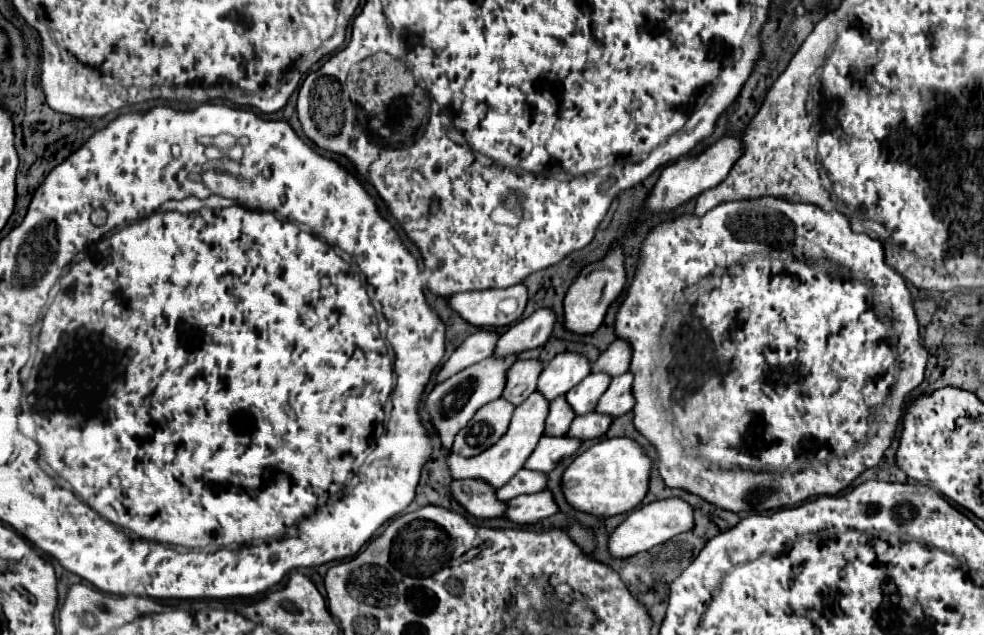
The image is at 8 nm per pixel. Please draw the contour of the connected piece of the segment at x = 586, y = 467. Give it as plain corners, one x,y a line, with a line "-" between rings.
609,438
597,442
569,464
569,468
561,476
561,490
567,504
579,512
593,516
627,514
645,498
649,472
651,460
635,440

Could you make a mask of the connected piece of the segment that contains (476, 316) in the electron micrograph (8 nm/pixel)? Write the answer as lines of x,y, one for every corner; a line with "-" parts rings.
515,284
509,288
491,288
483,292
463,292
447,298
449,308
461,316
465,322
477,328
503,328
521,318
527,304
527,288
523,284

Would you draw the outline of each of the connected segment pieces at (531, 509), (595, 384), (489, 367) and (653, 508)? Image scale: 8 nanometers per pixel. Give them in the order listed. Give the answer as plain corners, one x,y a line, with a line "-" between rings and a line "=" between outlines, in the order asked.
549,490
517,496
507,502
505,518
515,524
537,524
543,518
549,518
557,512
557,504
=
603,372
589,374
581,384
577,384
577,388
569,390
565,400
571,406
571,410
575,412
575,416
593,412
597,406
597,400
601,398
601,394
609,386
609,382
611,382
611,376
607,376
=
509,356
509,358
503,358
503,360
495,360
495,358
481,360
481,362
461,370
459,374
451,376
449,380
445,380
443,384
437,384
433,388
433,392
425,400
425,410
427,410
431,426
435,428
437,436
441,440
441,448
445,448
449,452
451,446
453,446
455,434
461,428
465,428
465,424
471,420
471,416
481,406
485,406
485,404
489,404
489,402
493,402
501,396
503,386
505,386
505,372
515,360
517,360
515,356
=
671,498
671,500
657,500
647,506
641,506
633,510
609,536
607,540
607,550
613,558
631,558
639,552
647,552
657,544
667,542
669,538
687,532
693,528
693,508
683,502
681,498

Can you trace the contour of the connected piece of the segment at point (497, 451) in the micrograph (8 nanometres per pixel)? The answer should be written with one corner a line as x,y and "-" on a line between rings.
533,392
523,404
519,404
515,408
509,430
505,432
505,436
497,444
493,444
491,448
487,448
485,452
481,452
479,456
473,456
473,458
463,458
463,456
457,456
457,454
447,456
451,478
453,480
475,478
475,480
487,482
493,488
505,486
517,474
517,470
523,468
525,460
529,458
533,448
537,446
537,440
543,436
547,414
549,414
549,402
539,392

